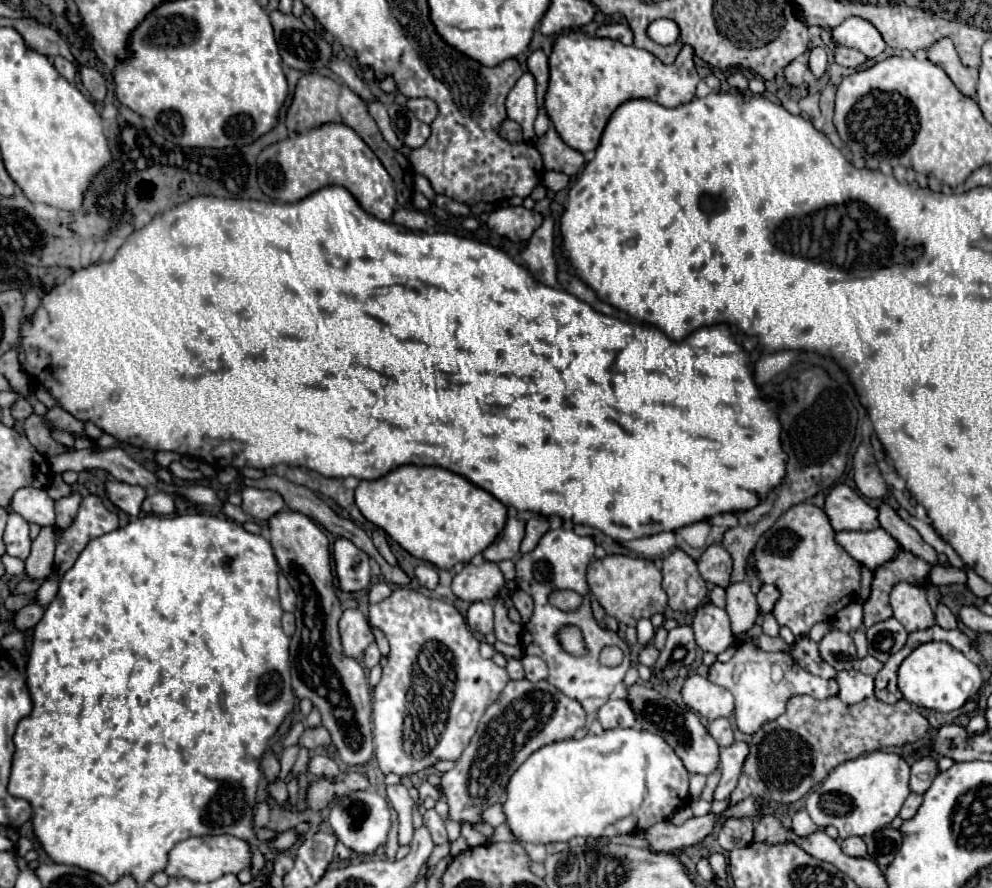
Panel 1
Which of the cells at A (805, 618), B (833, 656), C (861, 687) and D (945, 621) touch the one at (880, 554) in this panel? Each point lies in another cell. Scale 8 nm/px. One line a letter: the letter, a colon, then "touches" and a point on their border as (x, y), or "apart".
A: touches (845, 551)
B: apart
C: apart
D: apart

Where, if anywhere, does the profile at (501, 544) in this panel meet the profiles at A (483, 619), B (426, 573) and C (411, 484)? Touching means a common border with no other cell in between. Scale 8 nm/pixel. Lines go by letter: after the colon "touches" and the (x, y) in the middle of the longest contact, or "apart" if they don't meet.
A: apart
B: apart
C: touches (495, 537)

